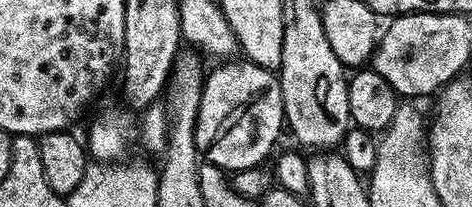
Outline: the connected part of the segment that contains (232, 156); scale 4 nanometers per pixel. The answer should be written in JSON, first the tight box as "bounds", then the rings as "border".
{"bounds":[203,85,286,174],"border":[[[276,85],[267,88],[267,92],[261,93],[245,107],[240,114],[230,123],[221,135],[203,152],[204,159],[213,166],[219,167],[229,174],[238,174],[243,171],[258,169],[265,164],[265,160],[272,152],[280,134],[286,125],[285,109],[283,108],[283,94]]]}

